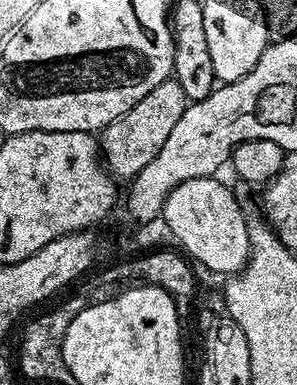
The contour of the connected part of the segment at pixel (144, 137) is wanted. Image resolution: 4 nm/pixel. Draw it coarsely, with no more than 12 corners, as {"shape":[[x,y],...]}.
{"shape":[[158,83],[99,134],[113,178],[137,177],[189,103]]}

